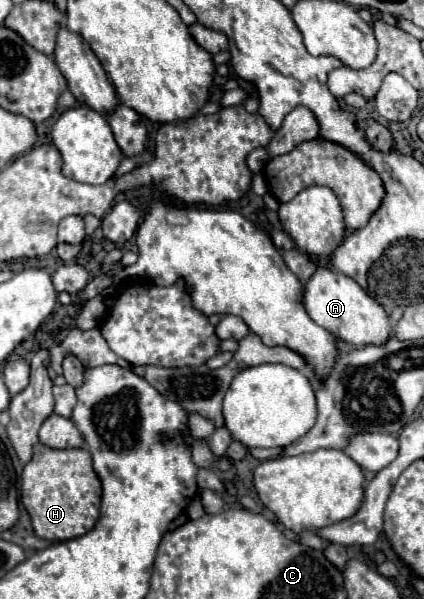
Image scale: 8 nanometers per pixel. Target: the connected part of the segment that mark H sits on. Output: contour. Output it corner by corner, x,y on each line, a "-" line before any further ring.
37,443
33,459
21,475
21,503
31,515
37,537
47,541
67,541
85,535
99,517
101,481
93,469
91,453
85,449
51,449

